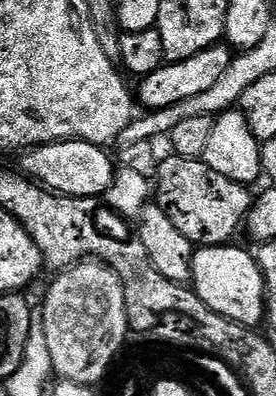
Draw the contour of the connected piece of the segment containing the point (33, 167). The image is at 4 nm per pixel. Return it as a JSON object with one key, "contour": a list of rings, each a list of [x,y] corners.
{"contour":[[[62,139],[59,143],[46,143],[22,152],[22,174],[33,179],[56,195],[81,197],[82,199],[99,199],[106,196],[114,183],[117,163],[106,155],[98,143],[87,143],[84,139]]]}

